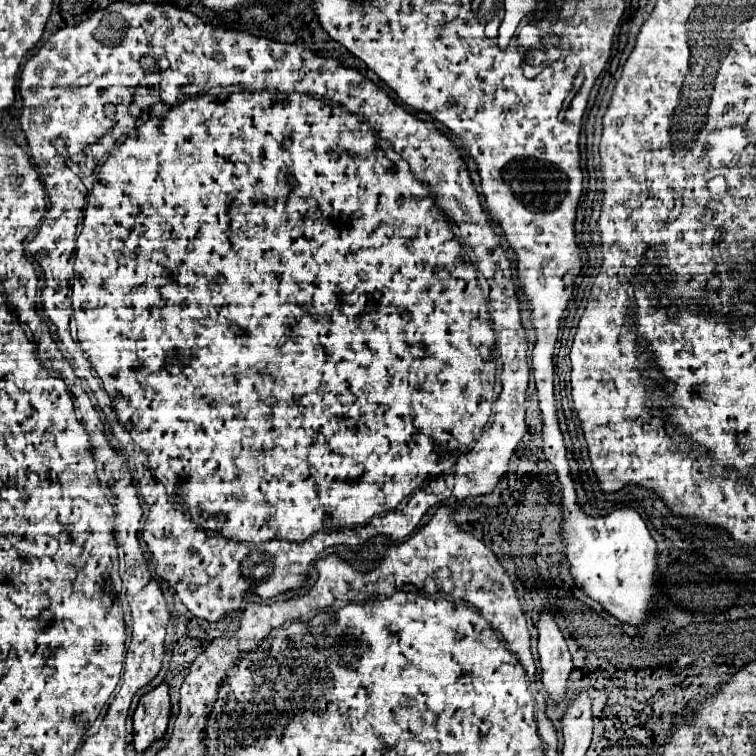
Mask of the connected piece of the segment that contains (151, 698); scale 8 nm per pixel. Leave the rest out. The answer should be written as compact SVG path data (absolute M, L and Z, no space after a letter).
M161 684L149 694L141 696L139 706L133 714L133 746L139 754L145 752L155 740L163 738L169 714L171 714L171 702L167 684Z

